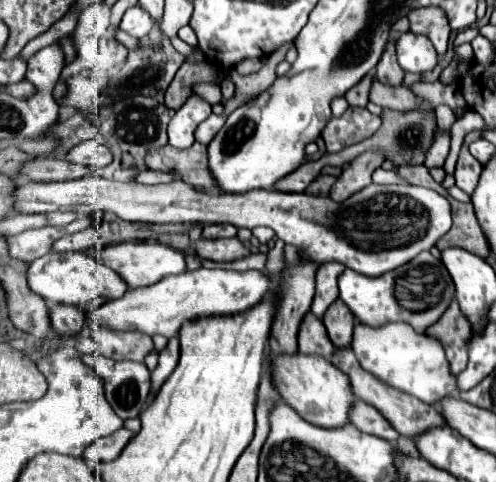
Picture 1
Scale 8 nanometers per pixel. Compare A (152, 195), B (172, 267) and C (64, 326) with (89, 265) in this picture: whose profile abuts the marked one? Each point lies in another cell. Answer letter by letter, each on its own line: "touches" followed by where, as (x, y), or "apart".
A: apart
B: touches (113, 270)
C: touches (69, 305)

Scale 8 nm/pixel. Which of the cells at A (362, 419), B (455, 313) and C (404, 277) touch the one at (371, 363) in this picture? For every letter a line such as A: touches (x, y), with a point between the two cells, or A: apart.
A: apart
B: touches (444, 351)
C: touches (392, 321)

